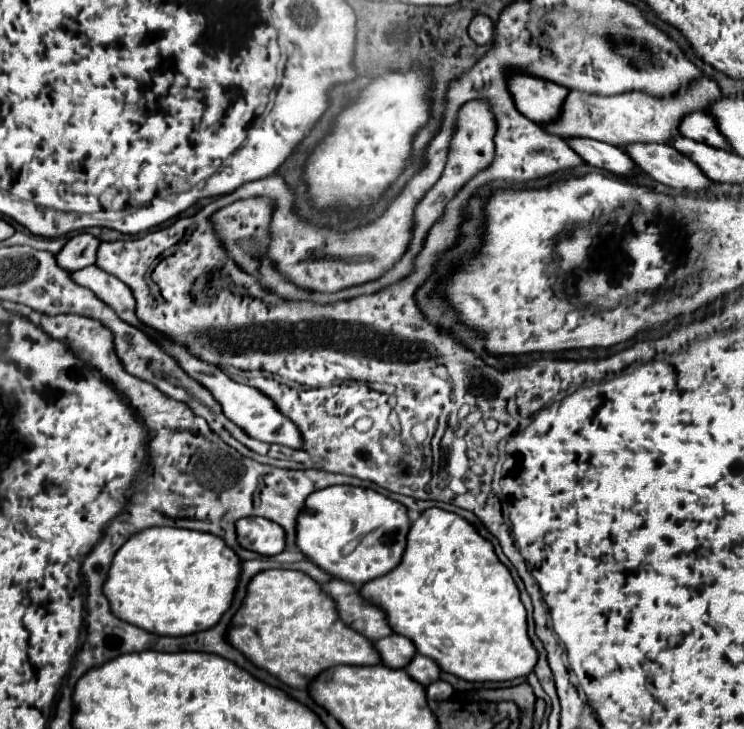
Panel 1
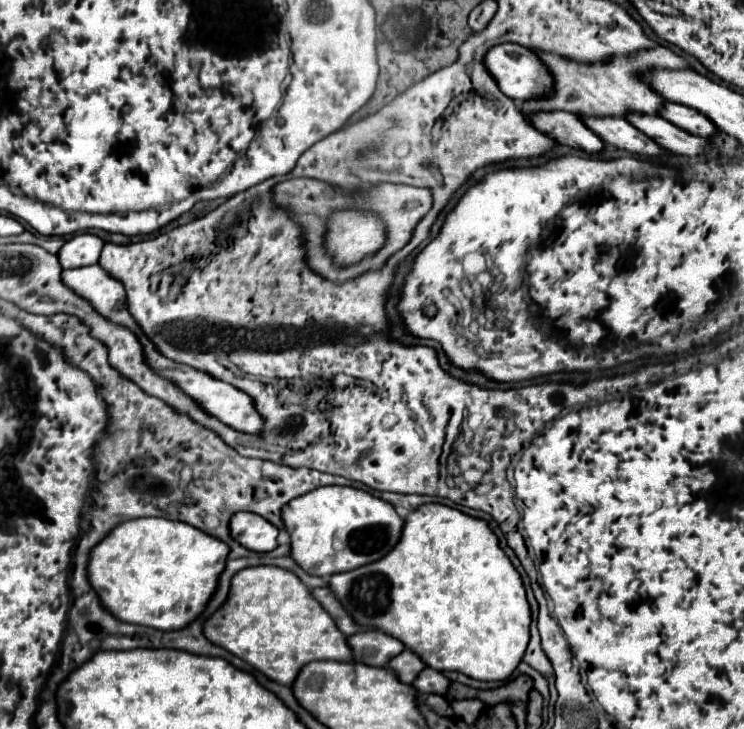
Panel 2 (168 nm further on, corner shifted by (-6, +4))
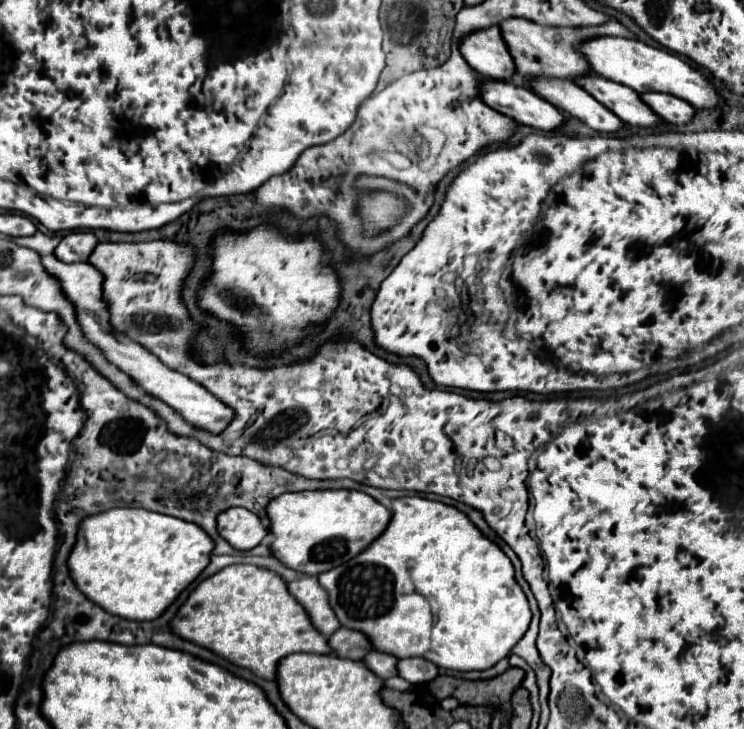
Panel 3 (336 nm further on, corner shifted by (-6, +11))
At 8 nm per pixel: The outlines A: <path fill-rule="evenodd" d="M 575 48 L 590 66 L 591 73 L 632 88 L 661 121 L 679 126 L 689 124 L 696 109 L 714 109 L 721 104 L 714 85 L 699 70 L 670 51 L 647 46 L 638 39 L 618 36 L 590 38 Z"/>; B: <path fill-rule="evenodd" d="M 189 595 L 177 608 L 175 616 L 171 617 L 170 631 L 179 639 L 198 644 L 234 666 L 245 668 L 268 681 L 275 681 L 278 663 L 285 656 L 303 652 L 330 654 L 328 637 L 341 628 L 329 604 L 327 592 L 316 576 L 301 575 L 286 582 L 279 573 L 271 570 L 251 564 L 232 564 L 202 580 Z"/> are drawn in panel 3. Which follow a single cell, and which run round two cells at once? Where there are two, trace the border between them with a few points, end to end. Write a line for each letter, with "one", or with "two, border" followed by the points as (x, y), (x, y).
A: two, border (640, 95), (647, 91), (671, 93), (685, 99), (695, 109)
B: two, border (287, 582), (286, 590), (303, 607), (309, 622), (327, 638)

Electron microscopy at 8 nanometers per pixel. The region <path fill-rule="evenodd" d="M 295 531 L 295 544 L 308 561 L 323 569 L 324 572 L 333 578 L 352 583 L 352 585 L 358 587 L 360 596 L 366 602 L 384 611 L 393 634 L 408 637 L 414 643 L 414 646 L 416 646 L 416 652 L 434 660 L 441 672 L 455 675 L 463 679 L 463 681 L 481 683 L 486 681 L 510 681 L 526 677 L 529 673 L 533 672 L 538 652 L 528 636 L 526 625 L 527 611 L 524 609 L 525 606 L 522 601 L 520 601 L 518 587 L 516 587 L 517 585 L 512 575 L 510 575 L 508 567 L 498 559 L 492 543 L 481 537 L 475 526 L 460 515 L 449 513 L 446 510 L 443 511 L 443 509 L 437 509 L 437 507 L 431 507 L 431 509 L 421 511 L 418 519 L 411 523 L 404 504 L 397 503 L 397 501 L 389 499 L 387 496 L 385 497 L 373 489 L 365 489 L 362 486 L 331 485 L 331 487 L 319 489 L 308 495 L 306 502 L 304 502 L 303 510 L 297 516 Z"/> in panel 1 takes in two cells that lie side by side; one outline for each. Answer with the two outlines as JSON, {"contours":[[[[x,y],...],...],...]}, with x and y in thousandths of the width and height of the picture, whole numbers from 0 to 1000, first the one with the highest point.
{"contours":[[[[445,665],[414,679],[398,712],[397,746],[441,789],[484,807],[532,779],[546,754],[551,723],[543,691],[487,667]]],[[[579,695],[579,698],[573,698],[566,701],[565,708],[559,715],[552,717],[551,728],[547,734],[547,748],[538,772],[532,775],[532,779],[527,781],[522,786],[505,791],[505,794],[499,794],[484,804],[483,812],[484,818],[491,822],[492,826],[499,827],[504,833],[509,833],[516,838],[520,846],[522,857],[527,861],[528,870],[538,870],[543,874],[548,874],[556,886],[559,886],[559,894],[565,898],[570,898],[577,904],[585,907],[589,911],[593,922],[599,922],[622,934],[630,936],[647,936],[653,934],[685,934],[688,931],[707,929],[711,923],[715,923],[718,915],[720,914],[720,905],[723,901],[723,894],[720,889],[715,885],[708,867],[708,850],[707,850],[707,835],[702,824],[699,824],[699,812],[694,800],[685,789],[685,783],[672,767],[669,761],[664,757],[664,750],[661,745],[651,739],[642,733],[638,722],[632,719],[626,712],[622,712],[618,706],[613,704],[603,704],[595,698],[587,698],[587,695]]]]}

